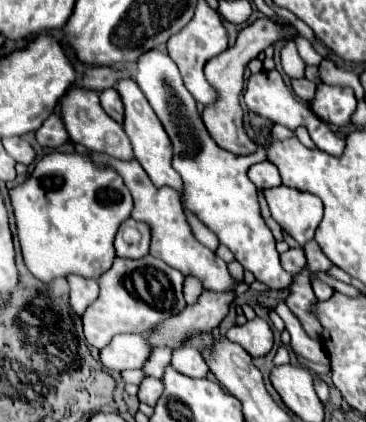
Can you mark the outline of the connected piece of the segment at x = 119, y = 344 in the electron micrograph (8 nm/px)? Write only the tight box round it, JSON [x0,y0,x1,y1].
[100,334,152,370]

